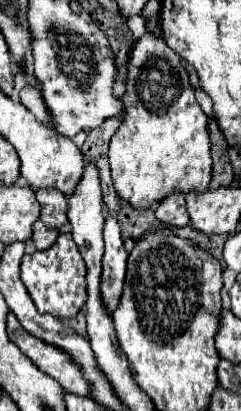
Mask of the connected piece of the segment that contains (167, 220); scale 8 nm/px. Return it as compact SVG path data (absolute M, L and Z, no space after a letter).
M177 193L177 195L163 199L157 205L155 215L157 215L157 221L161 221L163 225L169 225L169 227L189 225L189 215L187 215L187 209L185 209L185 195Z

